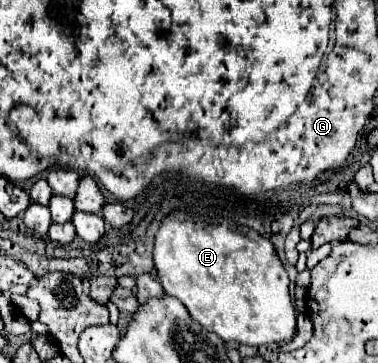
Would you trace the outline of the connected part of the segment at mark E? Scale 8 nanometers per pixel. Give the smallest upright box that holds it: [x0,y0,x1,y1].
[154,213,296,347]

